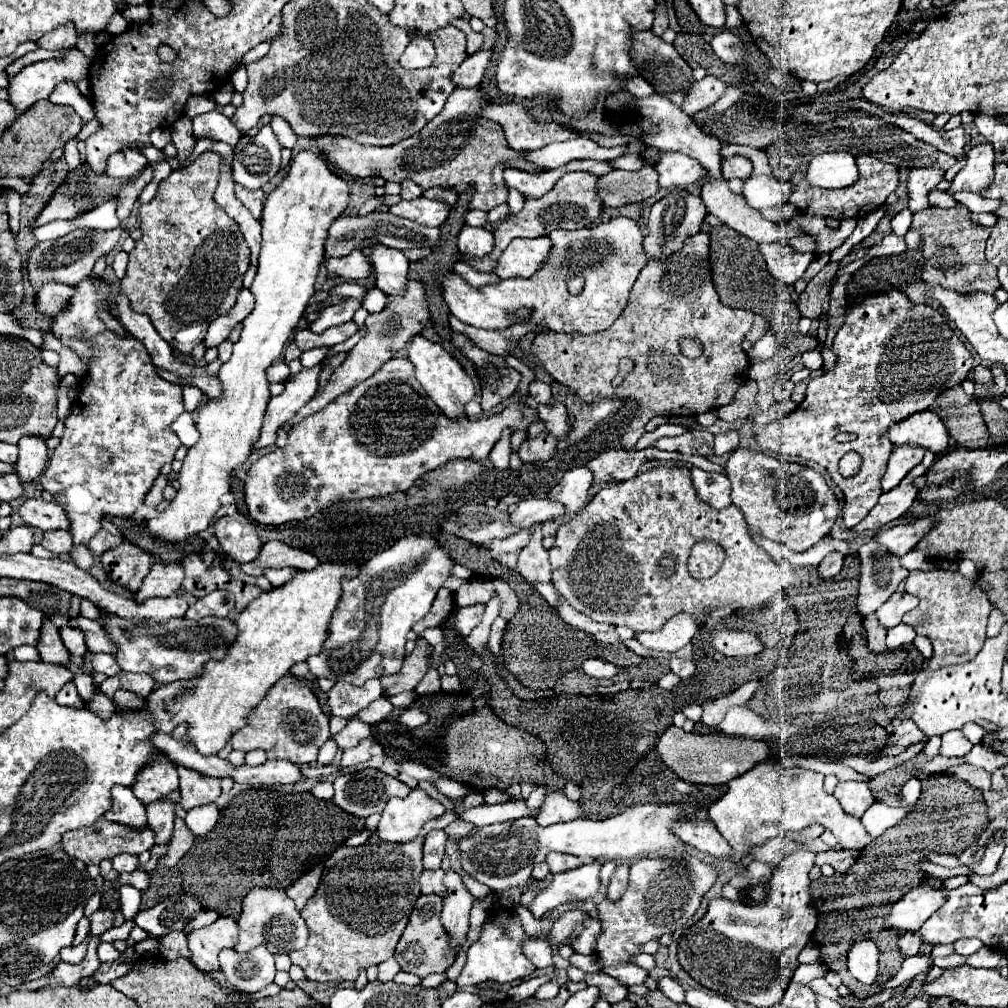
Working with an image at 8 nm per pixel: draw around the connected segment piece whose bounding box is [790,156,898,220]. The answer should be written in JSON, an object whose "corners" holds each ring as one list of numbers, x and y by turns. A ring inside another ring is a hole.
{"corners":[[858,156,856,158,858,168,860,168,860,180,854,186,842,188,842,190,824,190,824,188,812,188,806,180,804,180,804,170,798,172,792,178,792,184,798,186,798,190,794,190,790,202,800,210,800,212,808,212,808,214,820,214,824,218,832,216,832,218,862,218,864,214,880,208,884,204,884,200,888,198,890,192,896,190,898,186,898,168,892,164,884,164,872,156]]}

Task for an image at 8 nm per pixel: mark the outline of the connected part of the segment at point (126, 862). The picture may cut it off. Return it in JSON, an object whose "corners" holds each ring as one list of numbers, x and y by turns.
{"corners":[[118,854,112,858,116,872,134,872,138,868,138,856,134,854]]}

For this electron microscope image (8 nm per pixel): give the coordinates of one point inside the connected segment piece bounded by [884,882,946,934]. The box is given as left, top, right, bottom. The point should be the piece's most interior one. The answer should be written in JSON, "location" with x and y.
{"location":[917,905]}

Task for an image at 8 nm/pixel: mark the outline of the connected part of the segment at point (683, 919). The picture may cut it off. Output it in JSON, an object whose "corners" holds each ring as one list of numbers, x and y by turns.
{"corners":[[686,854,680,860,668,856,652,856,636,860,630,866,630,878,622,898,616,902,608,898,596,902,602,928,600,934,596,936,596,956,602,960,604,972,616,978,622,986,644,984,648,973,640,966,636,966,630,958,642,952,642,944,658,940,662,934,670,934,676,928,682,928,688,922,688,918,696,914,702,896,716,884,716,880,718,880,716,864,704,862,702,858,694,858,694,854]]}

